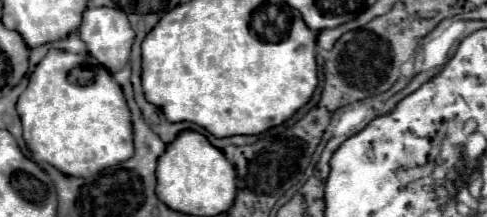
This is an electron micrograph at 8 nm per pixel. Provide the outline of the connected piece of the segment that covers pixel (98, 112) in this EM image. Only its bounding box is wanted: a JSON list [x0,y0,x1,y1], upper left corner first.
[17,48,133,176]

